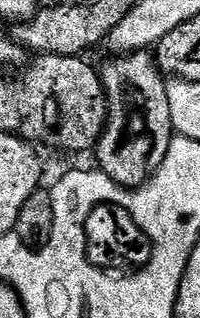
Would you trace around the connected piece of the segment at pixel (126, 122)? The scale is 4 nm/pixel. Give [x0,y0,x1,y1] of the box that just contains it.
[96,51,176,189]

